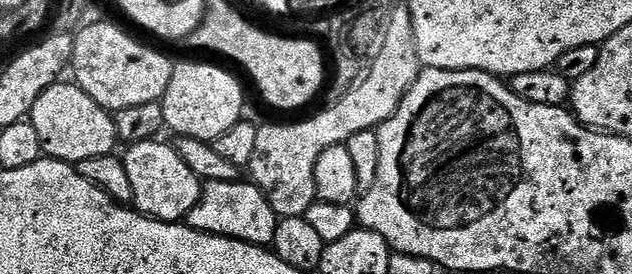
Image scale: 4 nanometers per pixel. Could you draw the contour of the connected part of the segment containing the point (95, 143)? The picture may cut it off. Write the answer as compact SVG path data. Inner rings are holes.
M75 83L63 84L47 87L33 107L31 120L35 131L39 131L42 154L54 161L76 163L114 152L119 142L110 110L95 103Z

